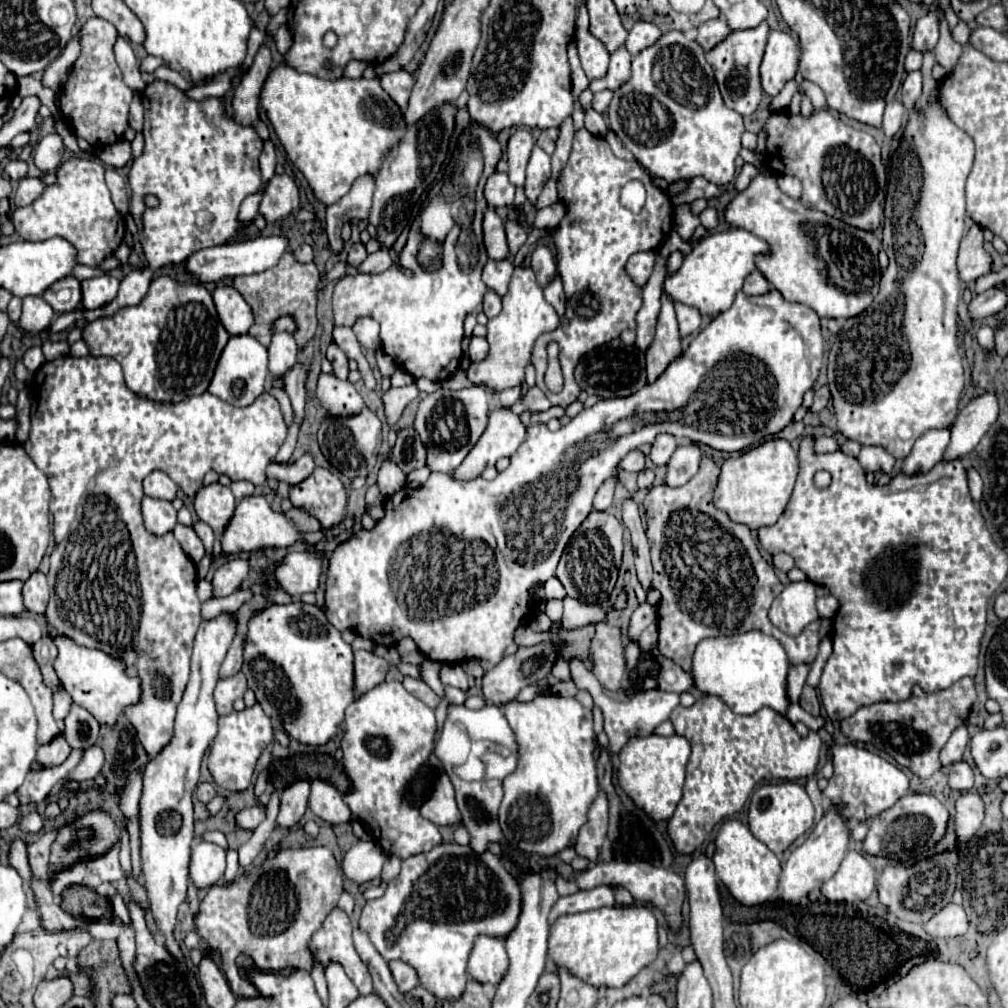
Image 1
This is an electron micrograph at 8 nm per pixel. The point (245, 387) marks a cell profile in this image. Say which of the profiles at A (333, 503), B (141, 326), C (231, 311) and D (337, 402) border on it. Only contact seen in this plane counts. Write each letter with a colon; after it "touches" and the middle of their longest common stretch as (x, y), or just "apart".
A: apart
B: touches (216, 362)
C: touches (239, 334)
D: apart

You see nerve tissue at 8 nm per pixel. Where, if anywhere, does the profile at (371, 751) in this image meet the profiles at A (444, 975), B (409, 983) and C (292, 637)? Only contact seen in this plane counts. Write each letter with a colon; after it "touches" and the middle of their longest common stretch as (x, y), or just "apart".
A: touches (424, 852)
B: apart
C: touches (344, 712)

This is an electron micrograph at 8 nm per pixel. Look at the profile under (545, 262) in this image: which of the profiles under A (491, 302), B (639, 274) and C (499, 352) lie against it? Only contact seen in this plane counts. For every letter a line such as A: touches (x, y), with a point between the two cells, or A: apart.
A: apart
B: apart
C: touches (535, 275)

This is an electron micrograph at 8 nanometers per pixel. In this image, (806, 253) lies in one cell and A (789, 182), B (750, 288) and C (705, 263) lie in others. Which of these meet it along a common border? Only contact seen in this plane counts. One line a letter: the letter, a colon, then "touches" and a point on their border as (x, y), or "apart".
A: touches (784, 191)
B: touches (764, 277)
C: touches (756, 237)

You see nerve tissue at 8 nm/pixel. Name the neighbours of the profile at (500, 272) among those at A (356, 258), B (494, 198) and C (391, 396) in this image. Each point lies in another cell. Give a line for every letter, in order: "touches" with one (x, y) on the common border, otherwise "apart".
A: apart
B: apart
C: apart

